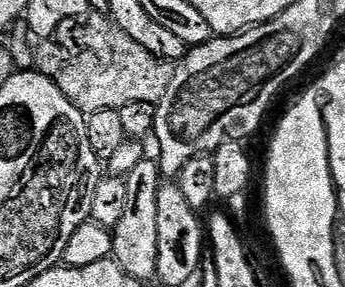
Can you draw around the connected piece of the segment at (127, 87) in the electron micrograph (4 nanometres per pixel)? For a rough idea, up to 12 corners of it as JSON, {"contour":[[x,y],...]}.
{"contour":[[116,24],[33,68],[84,114],[157,106],[175,62]]}

